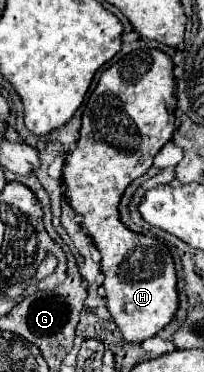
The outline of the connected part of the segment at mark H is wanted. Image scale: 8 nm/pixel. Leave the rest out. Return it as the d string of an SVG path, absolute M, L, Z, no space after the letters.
M146 47L118 59L112 67L108 67L102 73L96 89L92 91L82 115L80 139L76 143L76 149L68 153L64 165L64 181L68 185L66 197L72 209L84 217L82 225L86 227L88 235L102 253L102 271L106 273L104 279L106 307L112 315L112 321L120 327L122 339L128 343L146 341L158 335L158 331L162 331L166 325L170 325L176 319L176 311L180 303L176 261L172 257L172 251L156 237L130 231L120 221L120 211L118 211L126 187L152 167L156 153L172 139L176 131L174 111L170 109L170 101L174 101L174 85L176 85L174 61L170 55L166 55L160 49Z

